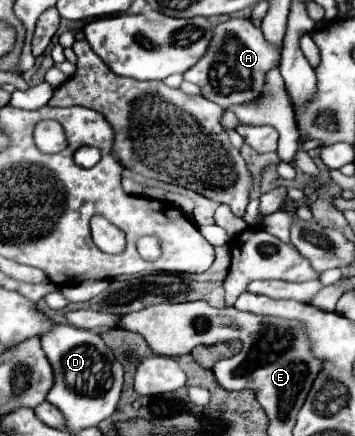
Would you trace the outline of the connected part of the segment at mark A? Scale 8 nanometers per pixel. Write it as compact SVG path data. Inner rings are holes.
M231 18L215 26L215 34L207 54L191 70L187 70L183 78L197 84L201 88L201 96L227 110L235 104L255 102L263 92L265 74L271 68L279 66L279 62L281 48L267 42L261 28L245 18Z

